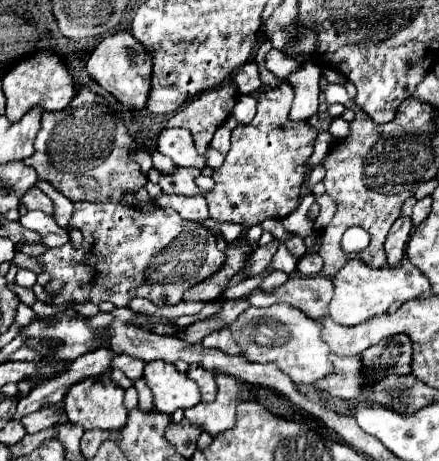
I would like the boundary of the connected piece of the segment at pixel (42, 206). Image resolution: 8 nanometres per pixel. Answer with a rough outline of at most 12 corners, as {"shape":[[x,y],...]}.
{"shape":[[37,187],[25,193],[23,205],[53,215],[53,201]]}

